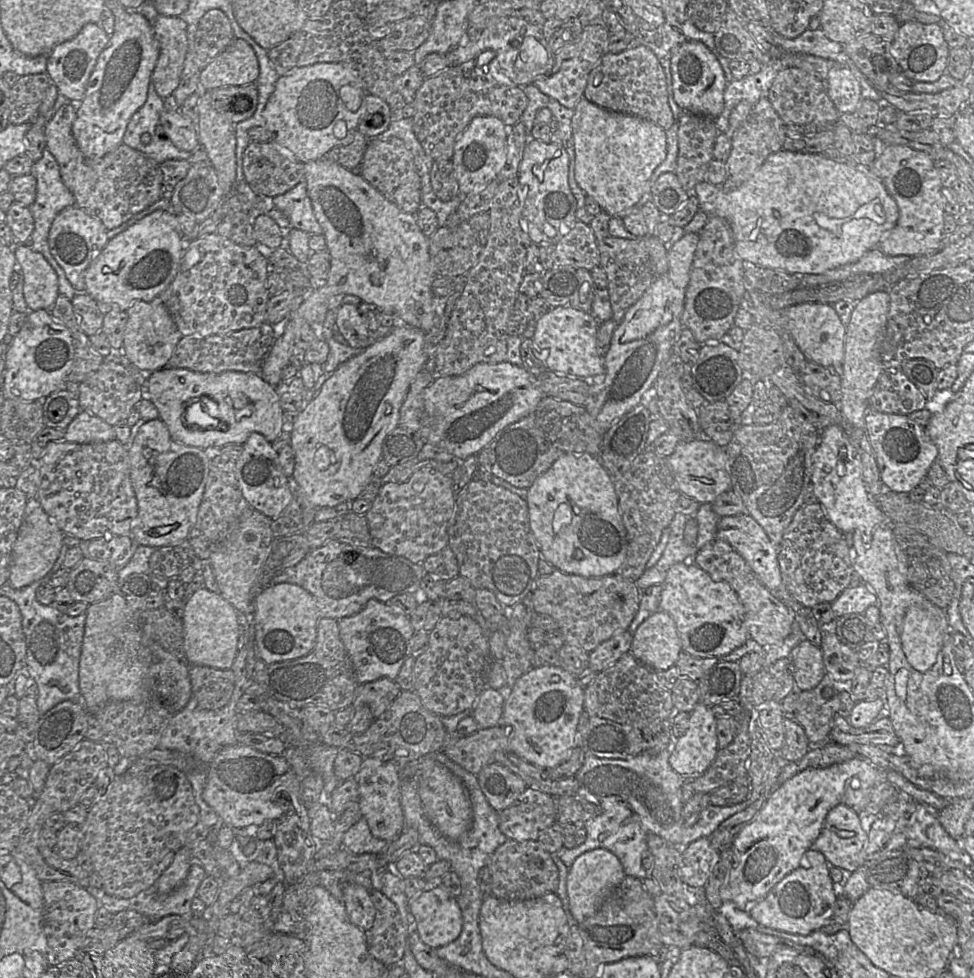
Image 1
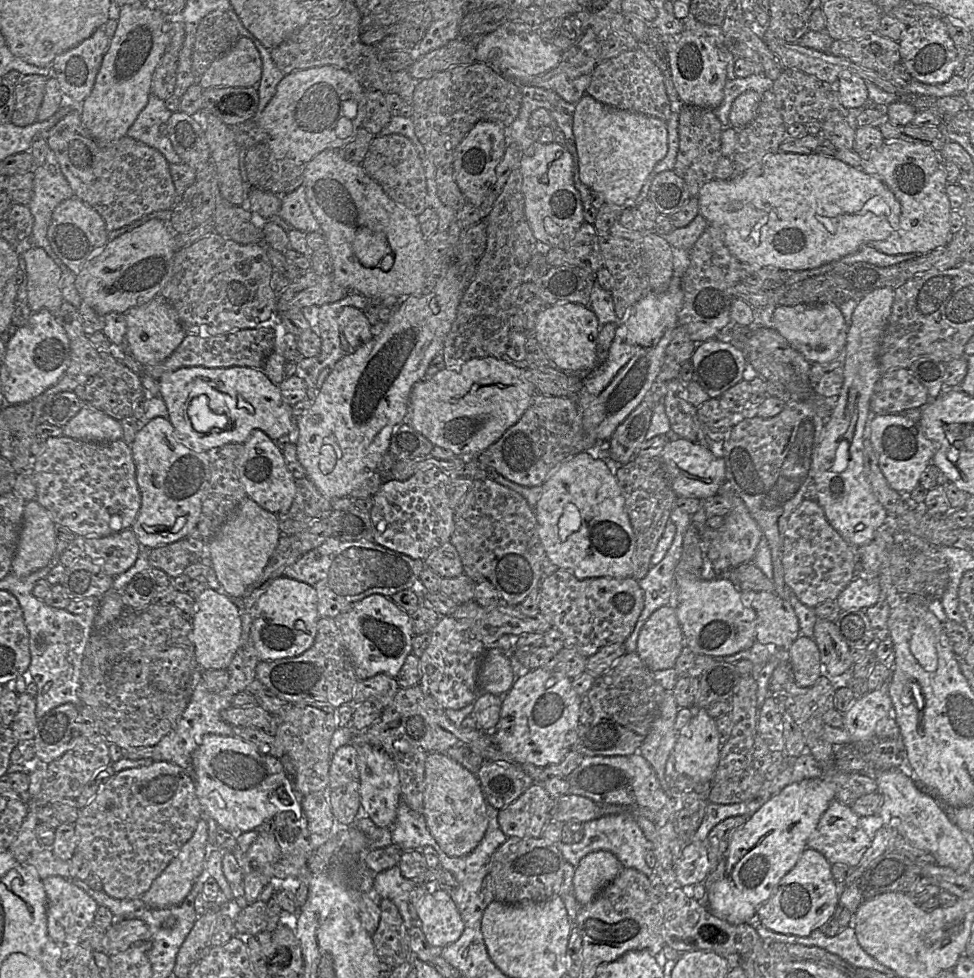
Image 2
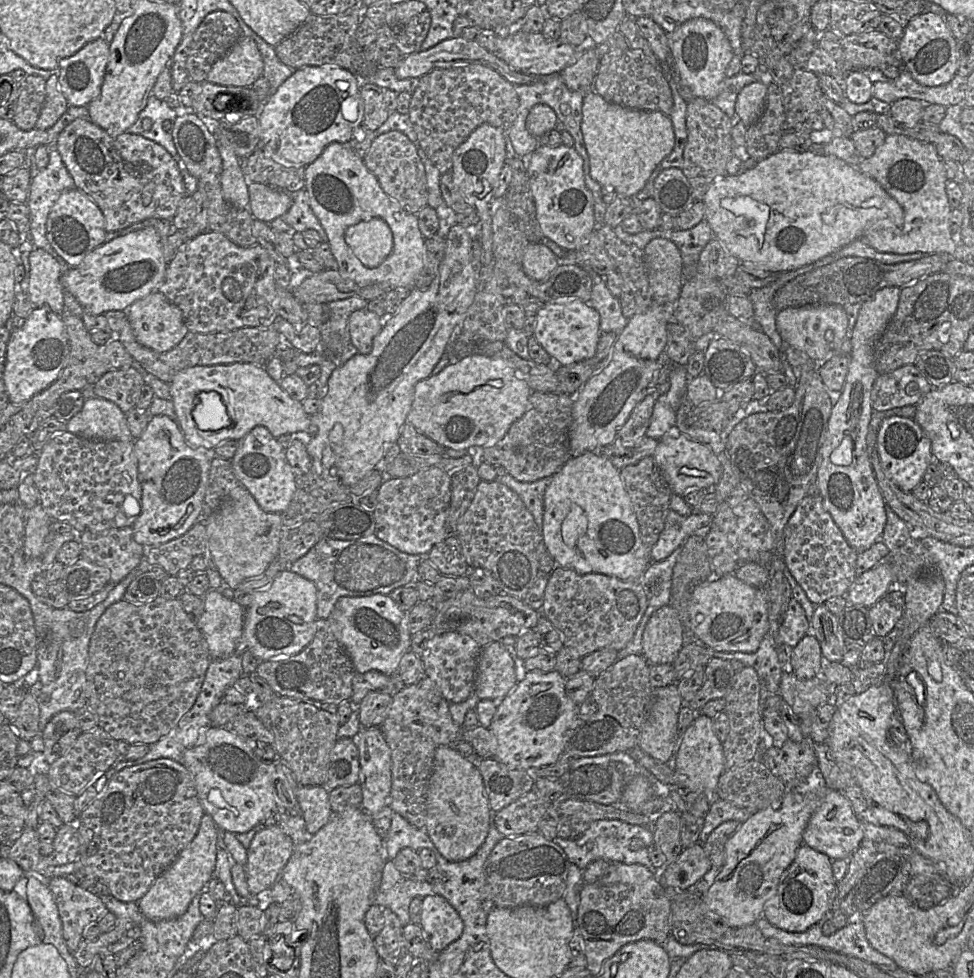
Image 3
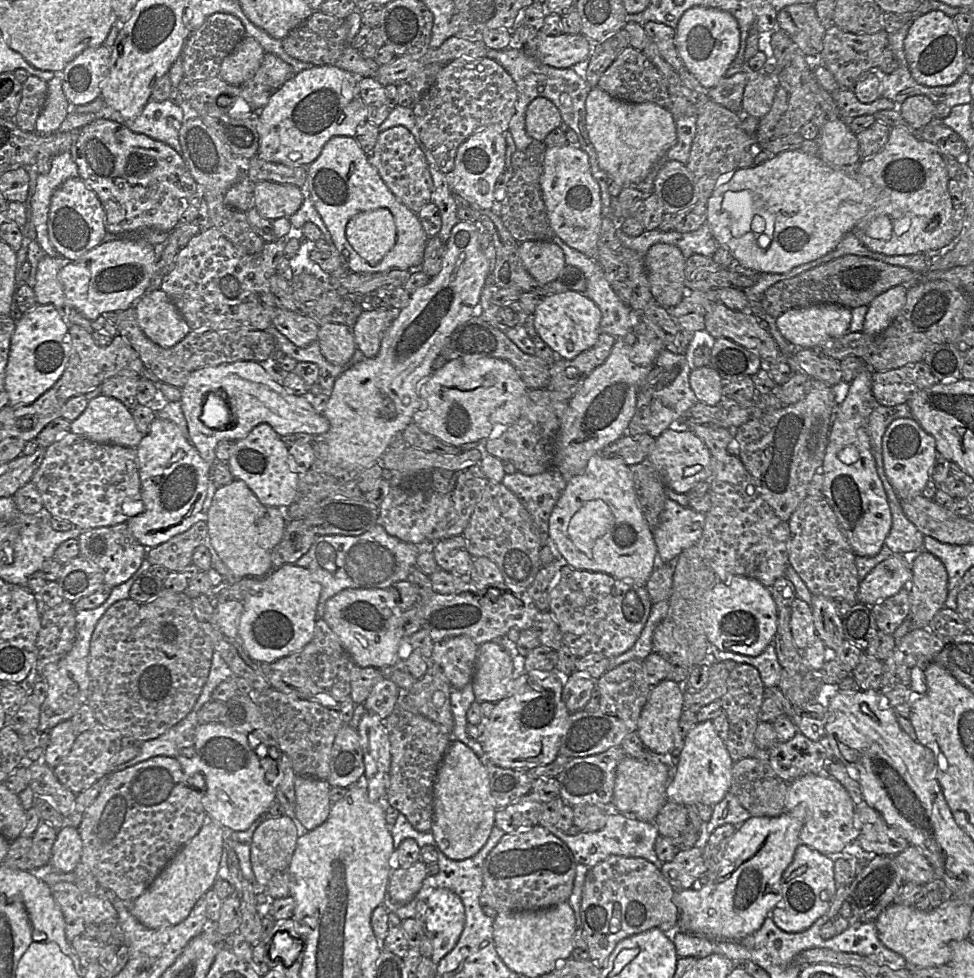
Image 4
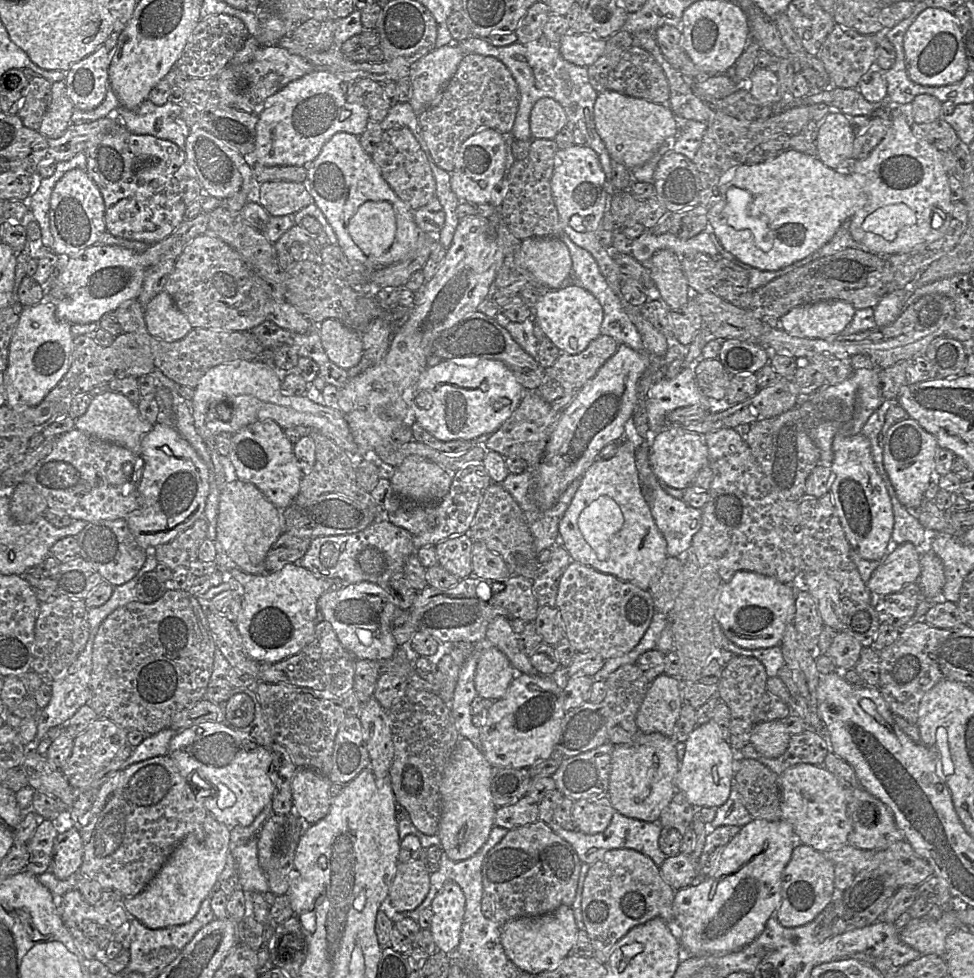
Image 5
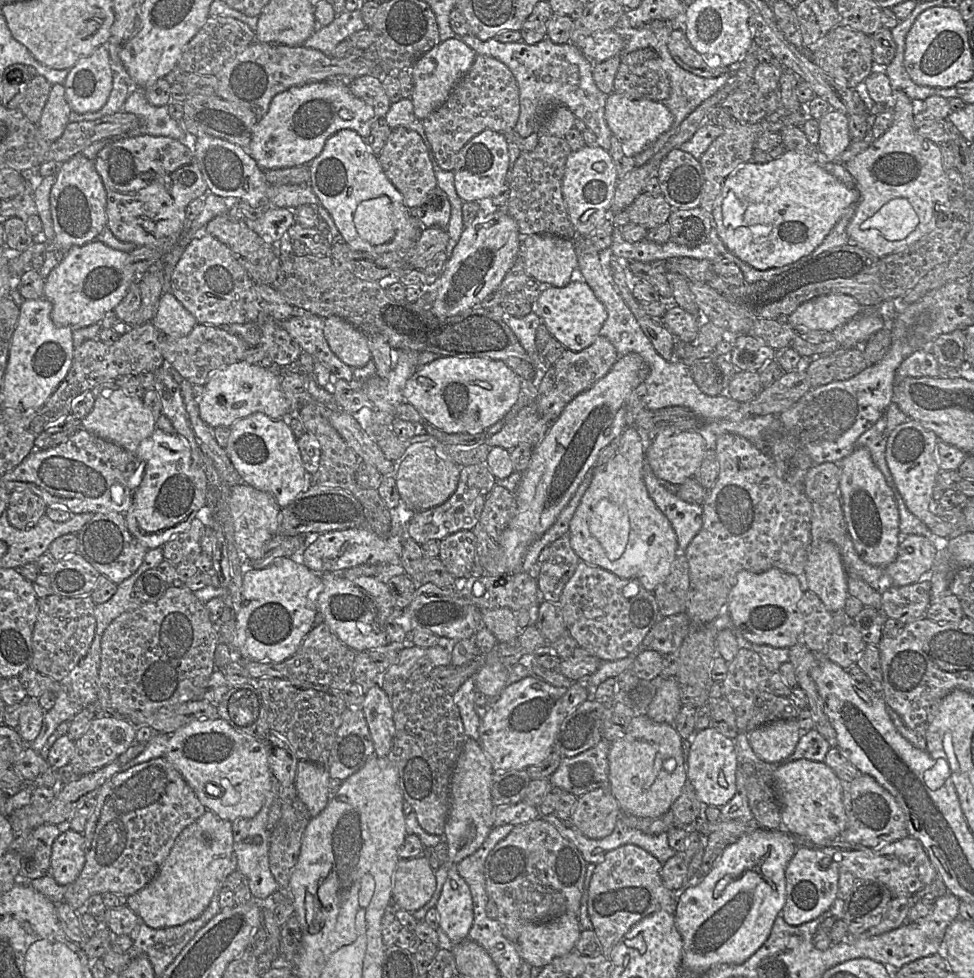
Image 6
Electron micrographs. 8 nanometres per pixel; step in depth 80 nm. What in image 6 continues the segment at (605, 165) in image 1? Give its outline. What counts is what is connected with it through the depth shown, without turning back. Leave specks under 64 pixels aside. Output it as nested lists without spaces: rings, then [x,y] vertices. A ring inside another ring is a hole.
[[[619,93],[607,96],[605,120],[613,136],[621,143],[623,153],[634,157],[651,145],[673,124],[673,115],[663,102],[649,99],[631,99]]]

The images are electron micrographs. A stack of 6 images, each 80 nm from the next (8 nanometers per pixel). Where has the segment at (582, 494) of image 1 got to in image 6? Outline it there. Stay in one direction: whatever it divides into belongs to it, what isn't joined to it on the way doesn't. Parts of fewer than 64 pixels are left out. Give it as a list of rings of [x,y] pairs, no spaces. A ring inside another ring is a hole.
[[[626,427],[618,439],[616,454],[601,466],[591,469],[590,486],[569,523],[570,545],[581,561],[607,570],[623,579],[638,580],[653,592],[669,574],[677,555],[677,537],[668,518],[649,496],[642,478],[644,449],[635,427]]]

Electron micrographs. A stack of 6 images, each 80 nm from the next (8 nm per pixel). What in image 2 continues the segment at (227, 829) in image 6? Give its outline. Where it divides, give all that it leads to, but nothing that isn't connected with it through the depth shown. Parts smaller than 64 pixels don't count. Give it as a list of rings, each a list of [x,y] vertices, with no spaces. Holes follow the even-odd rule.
[[[200,819],[190,840],[182,846],[178,854],[152,882],[150,888],[139,897],[149,908],[168,908],[179,905],[185,900],[195,880],[204,872],[208,837],[208,824],[203,819]]]

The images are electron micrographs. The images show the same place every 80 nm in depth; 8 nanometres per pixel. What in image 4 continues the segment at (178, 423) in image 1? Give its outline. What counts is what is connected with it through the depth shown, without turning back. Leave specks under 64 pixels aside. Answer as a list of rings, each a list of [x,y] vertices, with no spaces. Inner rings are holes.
[[[237,361],[192,372],[181,388],[180,403],[187,422],[188,439],[209,465],[217,461],[219,442],[243,439],[261,423],[269,424],[280,436],[295,433],[323,436],[329,429],[328,420],[316,412],[304,396],[290,394],[255,361]],[[210,393],[220,394],[229,406],[230,424],[224,428],[209,428],[200,419],[205,399]]]

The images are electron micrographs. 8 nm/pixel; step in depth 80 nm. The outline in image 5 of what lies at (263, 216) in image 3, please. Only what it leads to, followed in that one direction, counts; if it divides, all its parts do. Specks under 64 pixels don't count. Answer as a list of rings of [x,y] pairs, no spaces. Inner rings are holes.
[[[291,181],[257,184],[250,200],[256,200],[270,216],[294,215],[314,203],[305,183]]]

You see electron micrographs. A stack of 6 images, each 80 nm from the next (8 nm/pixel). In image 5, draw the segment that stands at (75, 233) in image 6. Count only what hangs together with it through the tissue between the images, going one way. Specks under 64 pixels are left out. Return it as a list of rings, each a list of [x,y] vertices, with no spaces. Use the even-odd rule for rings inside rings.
[[[69,170],[56,183],[51,195],[49,219],[54,238],[52,251],[56,254],[75,257],[86,248],[99,243],[106,231],[105,202],[99,187],[86,170]]]

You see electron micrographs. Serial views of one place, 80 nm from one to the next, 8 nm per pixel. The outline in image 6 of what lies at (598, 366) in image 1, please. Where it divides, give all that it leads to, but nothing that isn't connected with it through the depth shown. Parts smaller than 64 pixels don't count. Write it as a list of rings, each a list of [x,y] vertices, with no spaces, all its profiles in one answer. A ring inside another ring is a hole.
[[[570,281],[564,287],[547,287],[537,301],[531,304],[531,312],[541,318],[553,338],[566,349],[575,352],[587,348],[595,341],[607,319],[605,306],[584,281]]]

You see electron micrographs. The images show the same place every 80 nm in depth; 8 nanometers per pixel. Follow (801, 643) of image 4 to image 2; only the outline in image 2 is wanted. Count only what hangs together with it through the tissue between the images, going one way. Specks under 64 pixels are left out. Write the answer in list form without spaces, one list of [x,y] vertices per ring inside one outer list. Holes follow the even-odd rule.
[[[740,590],[744,605],[752,607],[756,614],[756,642],[775,644],[778,648],[788,649],[800,636],[799,621],[793,606],[774,592]]]

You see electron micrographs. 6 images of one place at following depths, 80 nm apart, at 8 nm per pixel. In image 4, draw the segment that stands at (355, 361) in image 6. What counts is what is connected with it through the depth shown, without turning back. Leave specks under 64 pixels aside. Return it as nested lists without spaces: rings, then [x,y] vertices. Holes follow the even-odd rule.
[[[343,324],[320,325],[317,341],[321,354],[334,365],[346,364],[357,348],[352,329]]]

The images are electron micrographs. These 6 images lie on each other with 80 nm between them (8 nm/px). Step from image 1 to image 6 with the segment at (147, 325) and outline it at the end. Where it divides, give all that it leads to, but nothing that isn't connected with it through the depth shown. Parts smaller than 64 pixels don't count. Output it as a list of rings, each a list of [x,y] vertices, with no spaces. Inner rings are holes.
[[[170,291],[161,295],[152,323],[164,337],[186,336],[198,324]]]

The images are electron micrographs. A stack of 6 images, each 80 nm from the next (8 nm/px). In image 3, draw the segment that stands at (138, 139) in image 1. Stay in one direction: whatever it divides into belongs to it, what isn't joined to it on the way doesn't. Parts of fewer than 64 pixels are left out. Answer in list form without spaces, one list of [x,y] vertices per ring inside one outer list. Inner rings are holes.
[[[151,94],[138,119],[127,131],[162,145],[174,159],[179,160],[172,133],[163,129],[163,122],[174,121],[181,110],[183,109],[171,108],[165,100],[160,100]]]

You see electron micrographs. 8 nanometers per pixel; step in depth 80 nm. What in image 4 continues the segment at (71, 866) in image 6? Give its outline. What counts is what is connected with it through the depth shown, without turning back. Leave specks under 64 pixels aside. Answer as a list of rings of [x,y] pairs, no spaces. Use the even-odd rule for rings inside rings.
[[[66,824],[57,831],[50,866],[60,873],[73,872],[80,863],[81,853],[82,841],[77,828]]]

